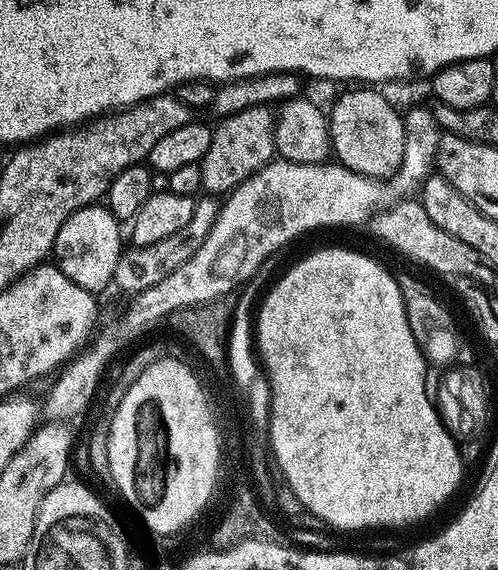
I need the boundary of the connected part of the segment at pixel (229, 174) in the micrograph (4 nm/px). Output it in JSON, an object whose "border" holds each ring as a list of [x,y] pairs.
{"border":[[[263,104],[223,117],[217,123],[220,125],[212,128],[210,150],[206,150],[199,162],[203,191],[216,198],[223,197],[233,192],[242,182],[246,182],[246,178],[250,178],[259,168],[265,168],[267,164],[272,163],[276,150],[272,133],[273,123],[273,109]]]}

